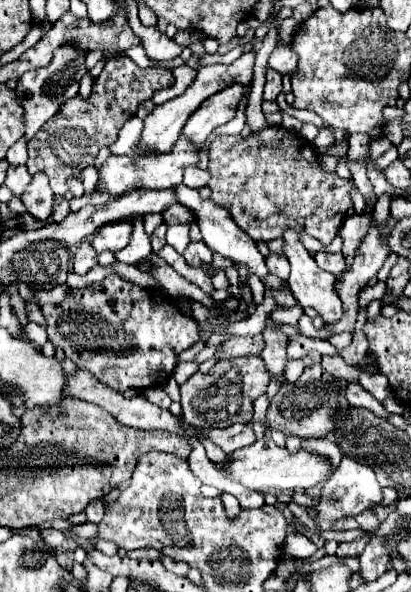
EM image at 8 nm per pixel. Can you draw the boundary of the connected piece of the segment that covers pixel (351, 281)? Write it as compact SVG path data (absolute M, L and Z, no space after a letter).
M370 226L367 236L361 240L359 244L359 250L357 250L357 256L351 264L351 270L347 270L345 274L341 274L337 278L337 292L339 292L339 298L343 300L343 318L329 326L329 330L333 334L341 334L341 332L353 332L353 326L355 326L355 318L357 318L357 310L359 310L359 304L357 304L357 298L359 298L359 290L367 286L367 282L379 272L379 268L383 266L383 262L387 260L389 256L389 244L387 244L387 238L381 238L381 230L378 230L377 226Z

